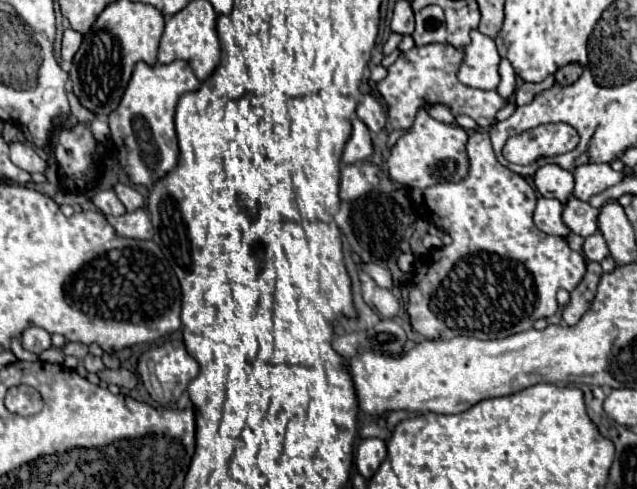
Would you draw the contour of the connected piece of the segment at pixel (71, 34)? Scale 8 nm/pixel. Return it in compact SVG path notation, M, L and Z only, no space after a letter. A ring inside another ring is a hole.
M73 28L65 30L65 34L63 34L63 46L61 46L61 58L63 58L65 62L73 60L73 56L77 54L81 42L83 42L83 34L75 32Z

